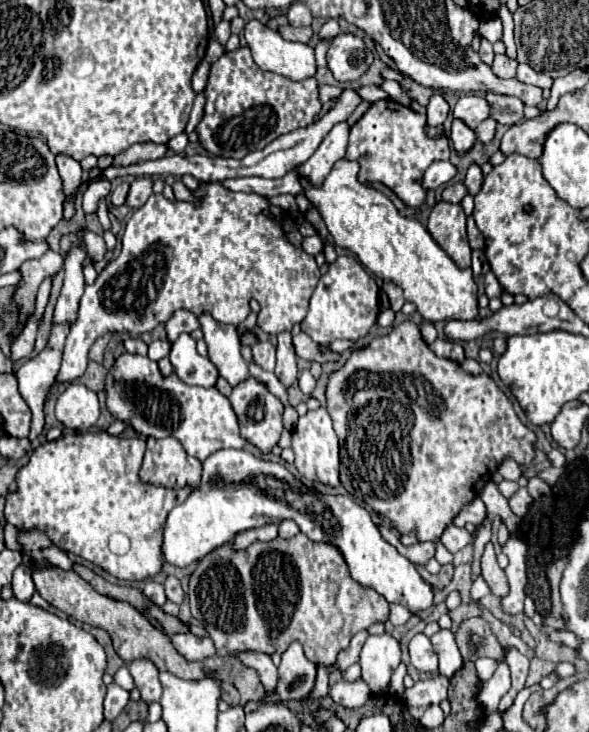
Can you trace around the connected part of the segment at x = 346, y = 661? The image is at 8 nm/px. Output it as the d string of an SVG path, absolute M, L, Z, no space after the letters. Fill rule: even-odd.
M366 630L358 632L358 634L352 638L350 646L348 646L348 648L344 648L342 652L338 652L336 662L334 662L332 666L334 666L336 670L344 672L348 666L356 664L356 662L358 662L358 656L360 656L360 648L362 648L362 644L366 642L366 638L368 638L368 632L366 632Z

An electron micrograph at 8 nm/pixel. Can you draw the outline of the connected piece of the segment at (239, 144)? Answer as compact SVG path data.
M248 48L224 52L212 64L204 96L204 116L196 126L198 140L206 152L222 158L242 158L252 150L260 150L284 132L310 126L320 112L316 80L294 82L266 72L256 66Z

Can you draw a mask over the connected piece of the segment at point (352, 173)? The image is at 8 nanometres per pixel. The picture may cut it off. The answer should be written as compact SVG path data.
M342 158L334 164L320 186L312 186L306 176L300 176L304 194L324 218L334 244L354 252L374 276L398 284L404 290L404 298L416 304L424 320L478 318L472 270L460 270L418 220L400 216L390 198L358 180L358 172L360 164L356 160Z

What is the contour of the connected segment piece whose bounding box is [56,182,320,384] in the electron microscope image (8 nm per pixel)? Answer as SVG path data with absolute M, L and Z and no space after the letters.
M216 182L204 184L196 194L206 194L206 204L200 208L190 208L192 204L186 202L170 202L162 194L152 194L148 202L132 214L122 236L120 256L110 260L108 266L98 274L96 282L84 290L78 320L66 338L56 384L74 382L86 372L86 356L98 336L104 336L106 332L128 332L140 336L158 324L164 324L170 314L180 308L194 314L208 310L218 322L234 324L238 328L248 316L248 302L254 299L260 304L257 324L272 336L292 330L294 324L304 320L308 312L308 300L320 280L320 268L314 256L306 254L302 248L294 248L288 240L284 240L280 224L260 214L260 210L270 208L276 216L280 216L282 210L270 206L268 200L258 194L230 192Z

